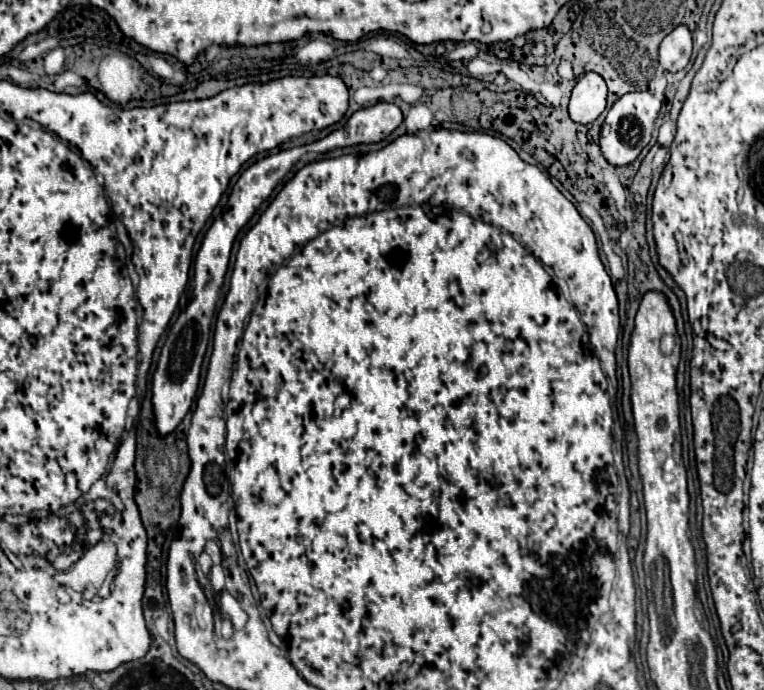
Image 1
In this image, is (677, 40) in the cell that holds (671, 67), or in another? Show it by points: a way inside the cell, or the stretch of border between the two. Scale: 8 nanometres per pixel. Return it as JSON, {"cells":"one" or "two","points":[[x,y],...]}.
{"cells":"one","points":[[669,66]]}

